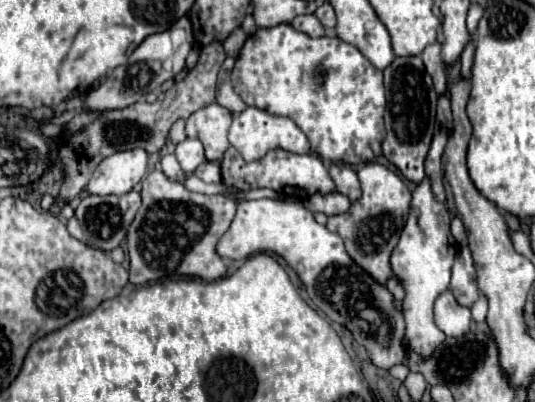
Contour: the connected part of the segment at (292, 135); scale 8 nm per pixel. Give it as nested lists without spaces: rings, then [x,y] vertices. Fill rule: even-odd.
[[[246,108],[242,114],[236,114],[234,122],[230,126],[230,132],[228,132],[228,140],[242,154],[242,158],[246,162],[258,160],[268,150],[274,150],[274,148],[282,148],[282,150],[288,150],[294,154],[308,154],[310,152],[306,134],[290,118],[276,116],[276,114],[270,114],[260,108]]]

